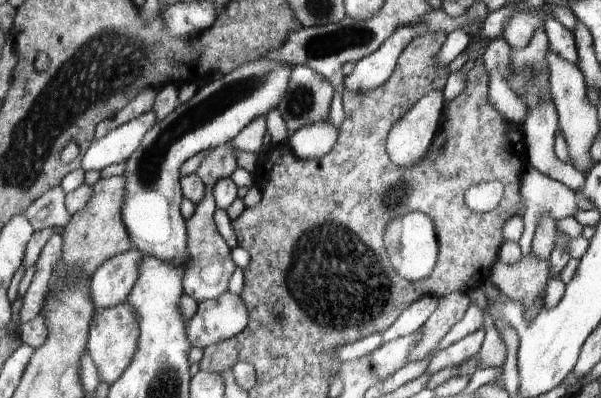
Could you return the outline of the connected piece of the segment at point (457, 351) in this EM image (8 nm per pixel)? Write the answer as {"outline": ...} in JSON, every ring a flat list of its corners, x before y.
{"outline":[[481,328,476,332,472,332,472,334,468,334,468,336,464,336,458,342,450,344,448,348,439,350,430,360,424,374,431,377,440,370,444,370,444,368,452,368,453,365,462,364,464,360,479,352,485,339,484,328]]}

